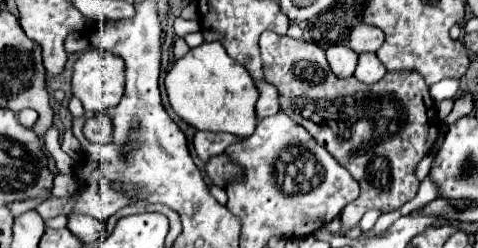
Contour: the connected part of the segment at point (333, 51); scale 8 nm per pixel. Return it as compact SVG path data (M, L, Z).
M331 45L331 47L327 47L327 61L329 61L331 71L337 77L353 75L353 71L357 67L357 57L359 55L355 55L355 51L351 51L345 45Z

